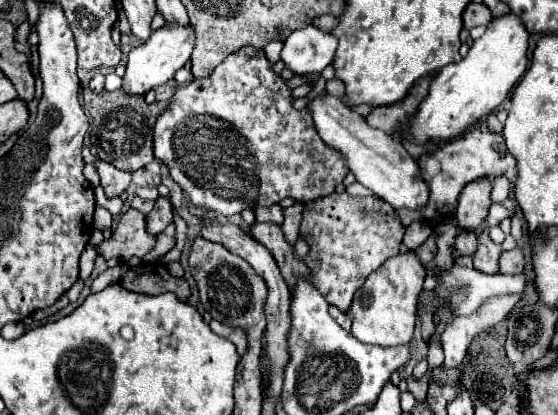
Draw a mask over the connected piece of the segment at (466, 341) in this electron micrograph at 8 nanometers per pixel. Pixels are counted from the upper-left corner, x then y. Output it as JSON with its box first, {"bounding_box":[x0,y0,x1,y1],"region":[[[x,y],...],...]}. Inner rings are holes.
{"bounding_box":[440,294,524,368],"region":[[[524,294],[494,296],[486,300],[474,314],[456,316],[452,324],[448,324],[440,334],[440,344],[446,356],[446,360],[442,363],[444,368],[452,368],[460,364],[460,358],[466,356],[466,350],[474,340],[474,336],[482,334],[484,330],[504,320],[510,314],[510,310],[516,306],[516,302],[522,300],[522,296]]]}

